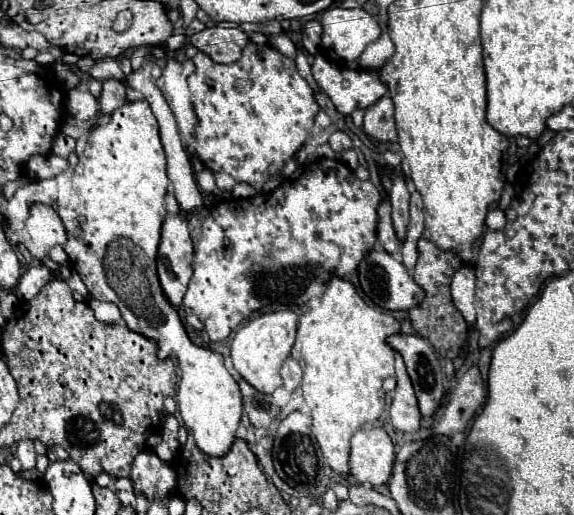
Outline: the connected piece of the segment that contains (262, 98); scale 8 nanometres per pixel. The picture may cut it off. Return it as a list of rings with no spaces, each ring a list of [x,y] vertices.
[[[248,43],[242,59],[232,65],[218,65],[204,53],[196,53],[192,57],[194,71],[188,75],[190,89],[190,105],[194,115],[198,117],[198,125],[194,127],[194,149],[214,173],[226,171],[236,181],[244,181],[250,185],[264,183],[272,175],[276,175],[288,157],[292,157],[312,135],[314,117],[320,111],[318,103],[312,97],[312,87],[298,73],[296,61],[274,47]]]

